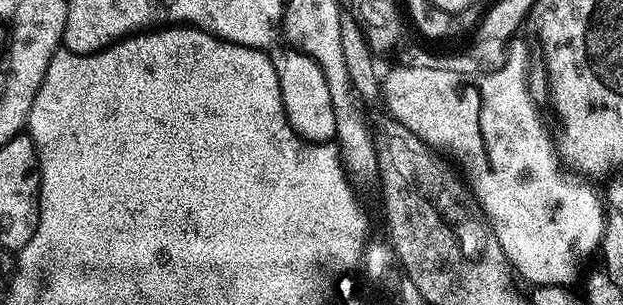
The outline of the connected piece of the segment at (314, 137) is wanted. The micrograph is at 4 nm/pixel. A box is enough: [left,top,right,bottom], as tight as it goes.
[258,19,336,142]

